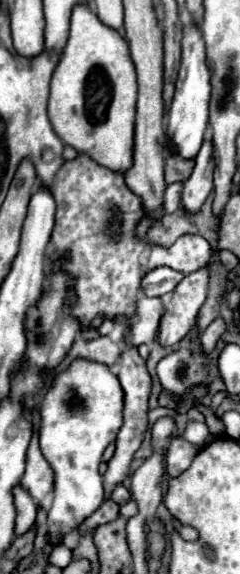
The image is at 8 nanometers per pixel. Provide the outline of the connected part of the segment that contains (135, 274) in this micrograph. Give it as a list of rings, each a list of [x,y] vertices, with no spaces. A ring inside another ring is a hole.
[[[79,153],[73,161],[65,161],[61,165],[51,189],[57,201],[57,215],[51,235],[55,251],[49,259],[59,261],[61,255],[69,251],[69,259],[63,261],[63,269],[77,279],[77,303],[73,305],[73,313],[85,327],[95,315],[103,315],[105,319],[121,321],[125,335],[129,335],[129,321],[137,313],[137,299],[141,295],[141,279],[145,273],[161,265],[191,273],[201,269],[211,257],[211,245],[199,235],[183,235],[171,247],[147,243],[147,239],[137,237],[135,227],[145,215],[141,197],[127,189],[121,171],[111,171],[95,163],[85,153]],[[113,205],[121,209],[123,233],[119,241],[111,241],[107,237],[109,207]]]

